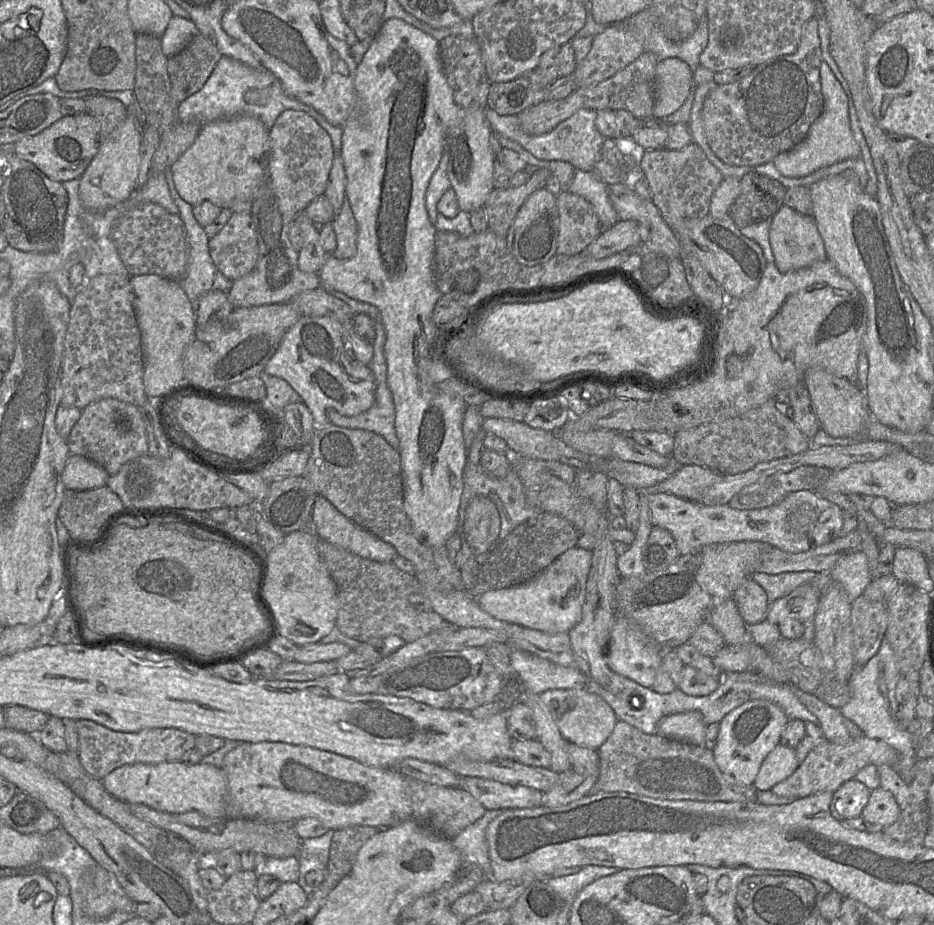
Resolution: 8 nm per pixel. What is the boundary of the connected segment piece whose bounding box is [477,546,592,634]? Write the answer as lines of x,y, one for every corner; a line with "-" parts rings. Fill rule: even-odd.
573,547
532,579
512,587
487,591
477,598
478,603
484,611
501,621
548,634
568,633
582,618
591,560
591,551

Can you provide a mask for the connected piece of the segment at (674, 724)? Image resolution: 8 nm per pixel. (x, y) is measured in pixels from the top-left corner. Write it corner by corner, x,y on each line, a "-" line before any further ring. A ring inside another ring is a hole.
699,711
673,714
658,722
658,735
704,746
707,725

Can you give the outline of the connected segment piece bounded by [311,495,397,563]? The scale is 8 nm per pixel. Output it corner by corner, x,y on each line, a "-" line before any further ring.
318,495
311,514
312,528
320,539
376,562
392,562
395,547
354,523
325,497

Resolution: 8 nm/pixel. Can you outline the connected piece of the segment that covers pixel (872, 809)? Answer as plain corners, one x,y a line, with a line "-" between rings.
881,787
872,790
861,817
876,827
885,828
892,825
899,817
901,809
894,795

